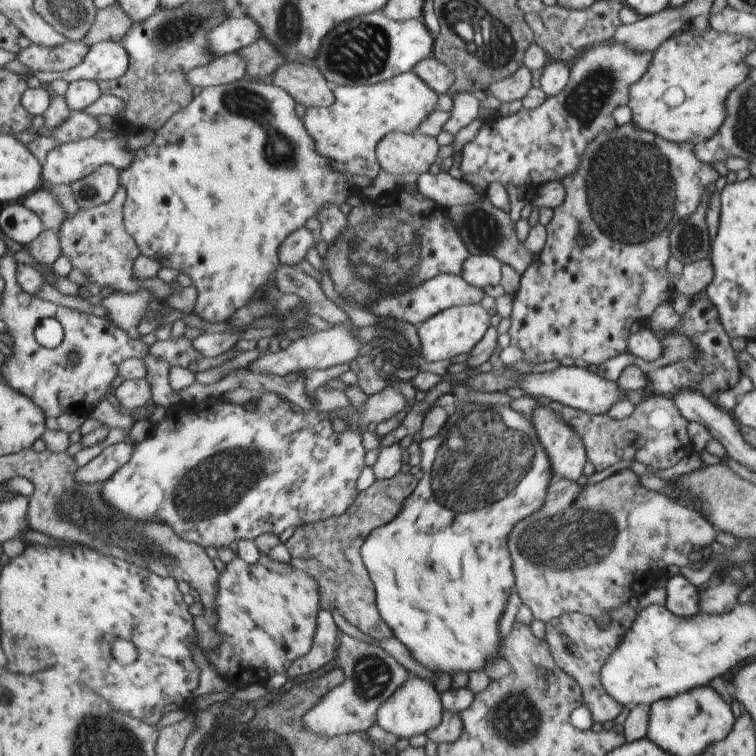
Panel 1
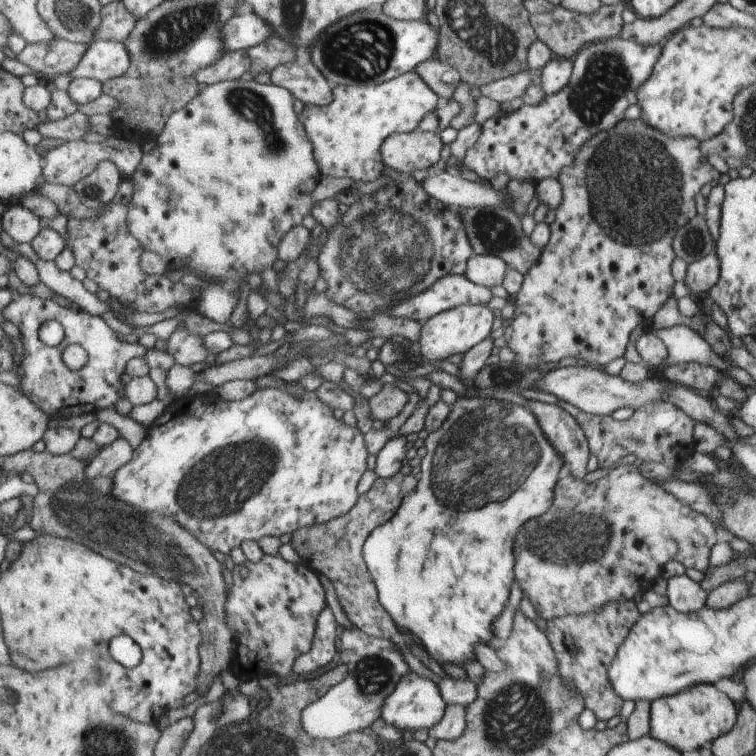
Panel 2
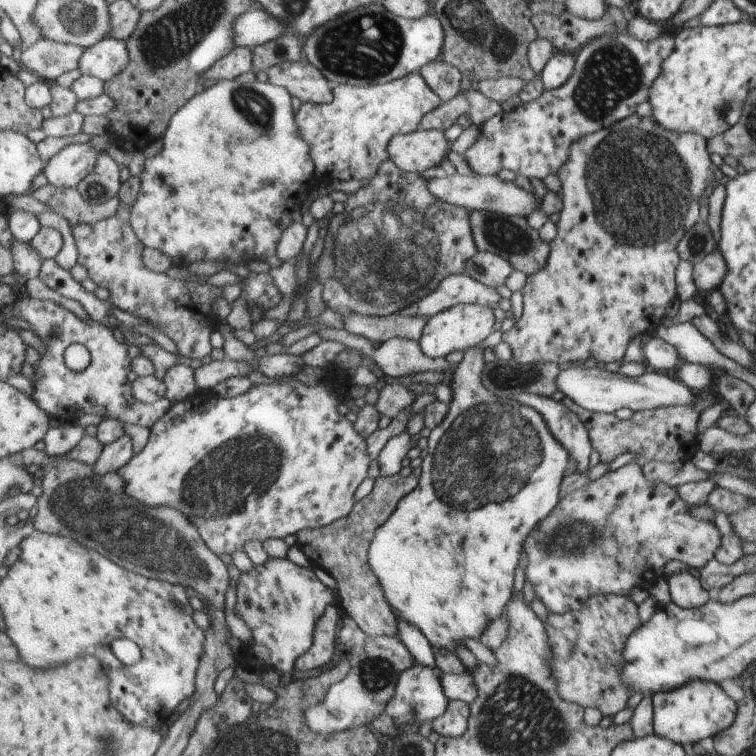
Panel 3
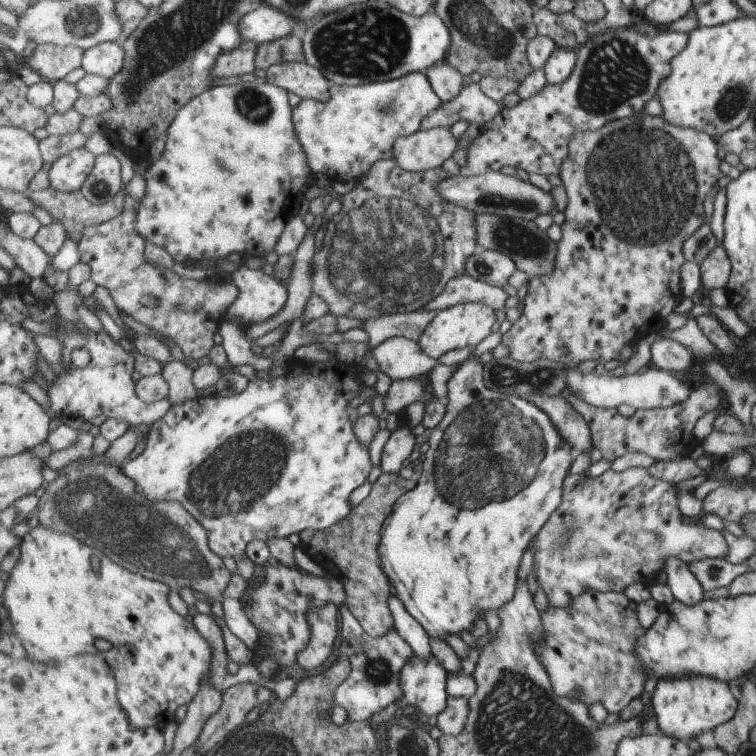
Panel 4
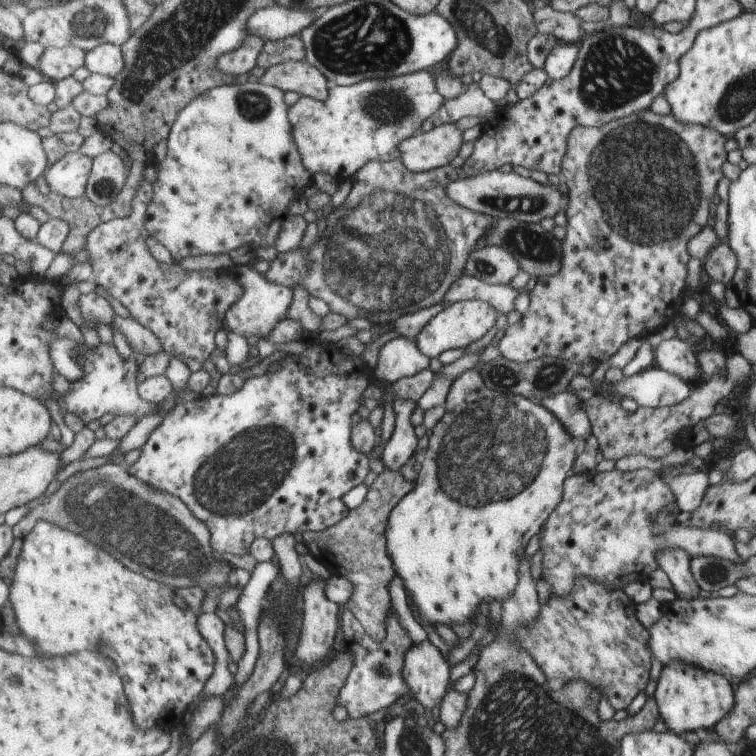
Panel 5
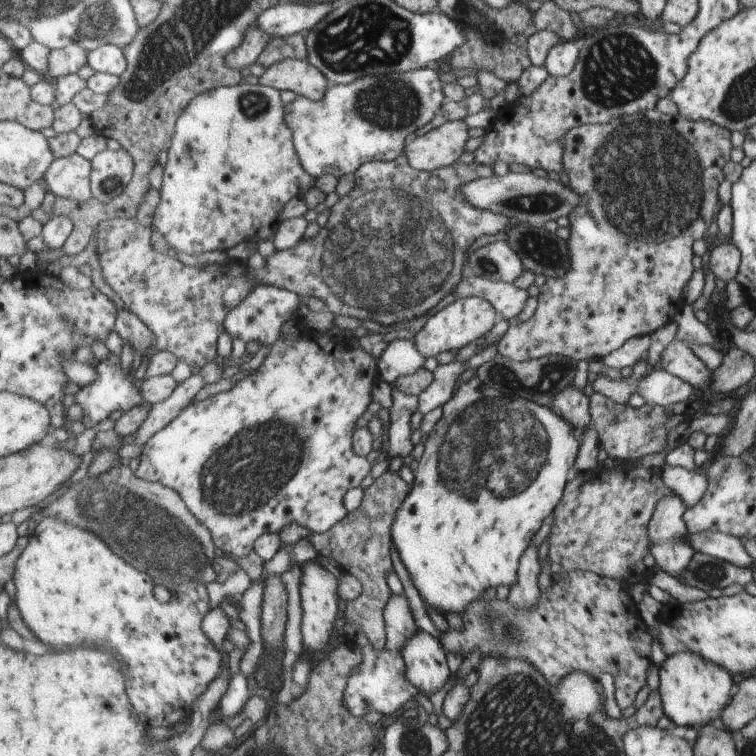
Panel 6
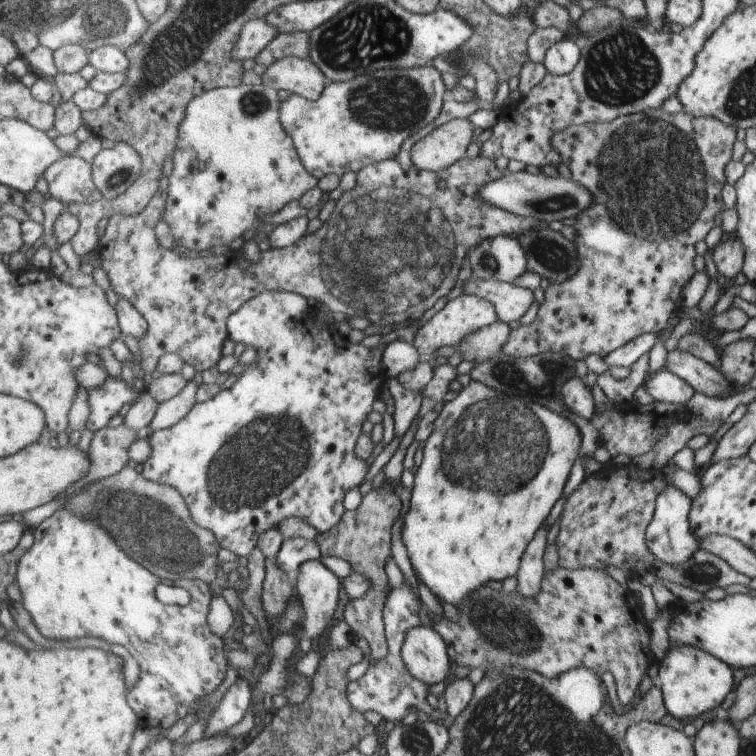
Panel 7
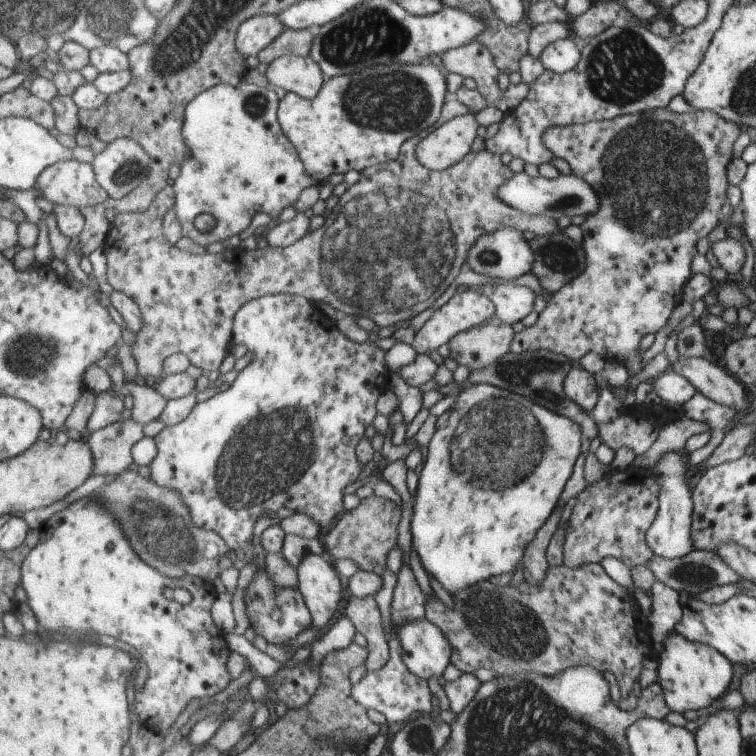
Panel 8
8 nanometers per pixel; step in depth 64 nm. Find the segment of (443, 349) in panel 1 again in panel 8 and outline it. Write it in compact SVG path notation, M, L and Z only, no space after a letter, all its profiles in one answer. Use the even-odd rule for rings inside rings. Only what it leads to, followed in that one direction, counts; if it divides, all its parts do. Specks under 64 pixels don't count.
M460 288L446 304L433 310L427 308L417 316L409 319L410 326L415 331L415 337L410 346L420 355L433 352L441 344L449 344L455 336L471 329L471 326L483 326L493 316L493 304L483 294L477 294L477 288Z

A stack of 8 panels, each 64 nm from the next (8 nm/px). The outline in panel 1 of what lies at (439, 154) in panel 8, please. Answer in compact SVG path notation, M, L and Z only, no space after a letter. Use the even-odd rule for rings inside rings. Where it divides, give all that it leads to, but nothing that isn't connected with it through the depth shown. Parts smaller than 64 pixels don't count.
M417 130L411 133L391 132L375 148L378 166L393 176L422 174L437 158L435 138Z

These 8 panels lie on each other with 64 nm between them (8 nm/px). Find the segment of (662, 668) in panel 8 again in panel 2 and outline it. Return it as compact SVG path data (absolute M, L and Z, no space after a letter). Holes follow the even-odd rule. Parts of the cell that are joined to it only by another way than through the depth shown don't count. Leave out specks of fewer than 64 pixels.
M699 684L678 694L662 697L650 703L648 736L663 742L676 752L693 755L705 742L724 737L736 724L733 704L725 694L711 684Z

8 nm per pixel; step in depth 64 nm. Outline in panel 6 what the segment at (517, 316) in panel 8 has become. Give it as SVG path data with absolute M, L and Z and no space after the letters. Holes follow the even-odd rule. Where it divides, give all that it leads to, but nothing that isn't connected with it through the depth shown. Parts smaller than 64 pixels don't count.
M469 274L462 283L455 286L452 299L478 297L495 308L495 312L503 319L517 317L527 294L525 290L517 290L511 283L494 282Z

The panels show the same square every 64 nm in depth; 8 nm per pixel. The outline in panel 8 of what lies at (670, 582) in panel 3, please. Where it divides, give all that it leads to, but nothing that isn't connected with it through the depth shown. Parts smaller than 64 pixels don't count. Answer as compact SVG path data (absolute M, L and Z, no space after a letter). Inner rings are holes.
M681 450L662 455L654 470L660 486L658 511L654 517L654 523L650 525L647 532L646 542L651 552L663 559L682 558L695 549L690 536L692 499L685 478L687 465L684 464L683 453L685 452Z

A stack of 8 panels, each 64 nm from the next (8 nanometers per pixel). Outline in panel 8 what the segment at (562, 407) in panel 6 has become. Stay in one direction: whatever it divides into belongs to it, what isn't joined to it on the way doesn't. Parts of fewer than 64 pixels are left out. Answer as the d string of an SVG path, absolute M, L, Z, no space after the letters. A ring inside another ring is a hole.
M571 369L563 380L562 390L570 402L592 418L591 410L598 398L599 388L591 374L585 370Z

